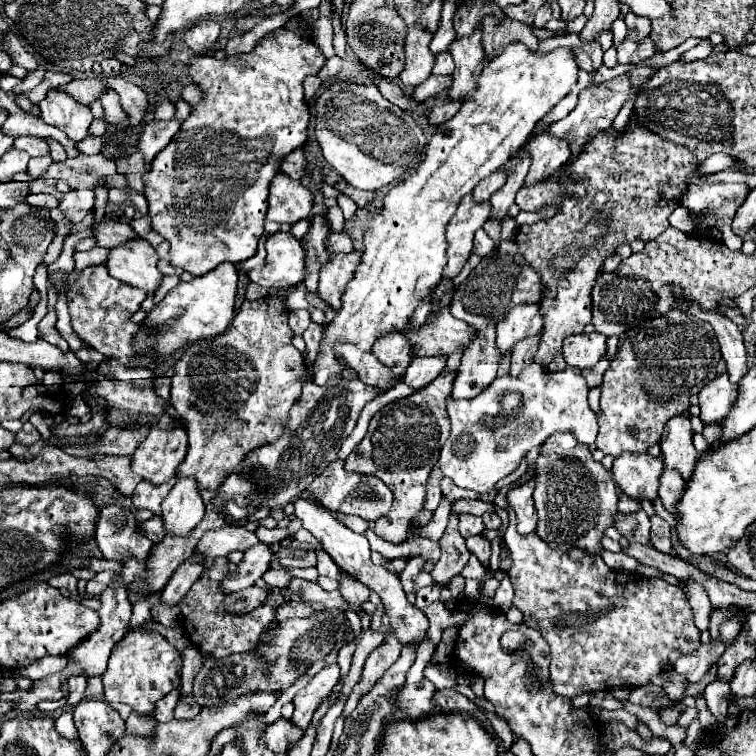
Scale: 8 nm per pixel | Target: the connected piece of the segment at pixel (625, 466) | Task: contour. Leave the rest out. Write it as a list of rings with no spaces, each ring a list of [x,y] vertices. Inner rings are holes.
[[[623,452],[621,456],[615,458],[613,462],[613,478],[615,482],[621,486],[621,490],[629,496],[629,498],[637,498],[637,500],[649,500],[649,502],[655,502],[659,496],[657,496],[657,490],[659,490],[659,476],[663,474],[663,460],[661,458],[651,458],[649,454],[629,454],[629,452]]]

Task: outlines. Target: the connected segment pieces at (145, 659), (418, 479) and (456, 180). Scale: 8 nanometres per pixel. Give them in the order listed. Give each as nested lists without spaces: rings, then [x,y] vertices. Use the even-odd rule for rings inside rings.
[[[145,630],[127,632],[113,648],[109,666],[103,674],[103,694],[107,702],[125,702],[133,712],[153,718],[155,702],[165,698],[171,690],[181,684],[181,654],[161,634]]]
[[[441,370],[441,374],[425,388],[413,392],[403,400],[395,400],[381,408],[369,424],[367,436],[361,444],[347,456],[345,470],[359,474],[373,474],[381,478],[395,494],[395,502],[389,514],[381,516],[375,522],[375,534],[387,542],[403,542],[411,520],[423,508],[425,502],[425,484],[429,480],[431,468],[437,466],[439,448],[443,448],[451,428],[447,424],[447,396],[451,394],[455,382],[455,370]],[[375,436],[375,448],[373,448]]]
[[[509,44],[501,56],[497,56],[495,60],[491,60],[491,62],[483,68],[483,74],[479,76],[479,88],[475,88],[475,92],[469,92],[469,94],[467,94],[467,98],[465,98],[463,104],[461,104],[461,110],[459,110],[451,120],[447,120],[447,122],[443,122],[443,124],[437,126],[435,134],[431,136],[431,140],[429,140],[429,144],[427,144],[425,160],[413,170],[413,174],[411,174],[409,178],[401,180],[397,186],[393,186],[393,188],[389,190],[389,194],[385,196],[383,212],[373,220],[371,228],[365,232],[363,260],[361,260],[361,264],[359,264],[359,268],[357,268],[353,280],[347,284],[347,292],[343,294],[343,308],[337,312],[335,320],[329,322],[329,326],[327,326],[325,332],[323,332],[319,360],[315,360],[315,364],[309,366],[309,378],[311,378],[313,384],[323,386],[323,384],[329,382],[329,378],[333,378],[333,376],[341,376],[343,370],[349,368],[347,362],[343,360],[343,356],[339,356],[339,354],[335,352],[335,344],[355,344],[361,352],[373,352],[373,344],[375,344],[381,336],[397,334],[399,330],[407,328],[407,324],[411,322],[411,316],[413,316],[413,312],[417,310],[417,306],[419,306],[421,302],[425,302],[427,296],[431,296],[431,292],[439,286],[439,282],[441,282],[441,278],[443,278],[443,268],[447,266],[447,240],[445,240],[445,226],[447,226],[447,222],[451,220],[451,216],[455,214],[455,210],[457,210],[461,198],[463,198],[465,194],[471,194],[473,188],[475,188],[483,178],[487,178],[487,176],[489,176],[491,172],[495,172],[499,166],[503,166],[503,164],[505,164],[505,162],[507,162],[507,160],[509,160],[509,158],[511,158],[511,156],[513,156],[513,154],[525,144],[525,140],[527,140],[527,136],[533,132],[535,124],[537,124],[537,122],[539,122],[539,120],[541,120],[541,118],[543,118],[543,116],[545,116],[545,114],[547,114],[547,112],[559,102],[559,100],[563,100],[563,98],[571,92],[571,88],[577,84],[577,72],[579,72],[579,68],[577,68],[575,56],[573,56],[573,52],[571,52],[569,48],[555,48],[551,54],[537,54],[537,52],[529,52],[527,46],[523,46],[523,44]]]

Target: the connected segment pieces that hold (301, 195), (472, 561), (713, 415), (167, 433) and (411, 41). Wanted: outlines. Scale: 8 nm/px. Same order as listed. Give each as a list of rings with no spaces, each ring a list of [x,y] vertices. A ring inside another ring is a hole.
[[[277,172],[269,186],[269,220],[295,224],[301,218],[311,216],[313,194],[299,180],[289,178],[285,172]]]
[[[471,554],[465,568],[461,572],[461,575],[464,578],[475,579],[480,581],[481,587],[483,585],[485,569],[482,567],[476,556]]]
[[[719,374],[713,382],[709,382],[699,392],[699,406],[701,406],[701,420],[705,426],[717,424],[729,412],[729,406],[735,400],[737,384],[729,382],[727,374]]]
[[[163,416],[131,458],[133,472],[155,486],[171,480],[187,454],[185,426],[173,426],[171,420]]]
[[[409,28],[409,34],[405,38],[405,68],[399,74],[399,80],[405,86],[419,86],[431,76],[435,56],[431,56],[429,42],[431,34],[423,28]]]

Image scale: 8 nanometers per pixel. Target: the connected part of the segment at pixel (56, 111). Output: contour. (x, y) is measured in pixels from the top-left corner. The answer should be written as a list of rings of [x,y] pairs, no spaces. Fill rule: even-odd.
[[[51,90],[47,98],[39,104],[41,118],[47,124],[61,128],[73,142],[81,142],[89,136],[89,124],[93,122],[93,114],[89,106],[79,104],[69,94]]]

